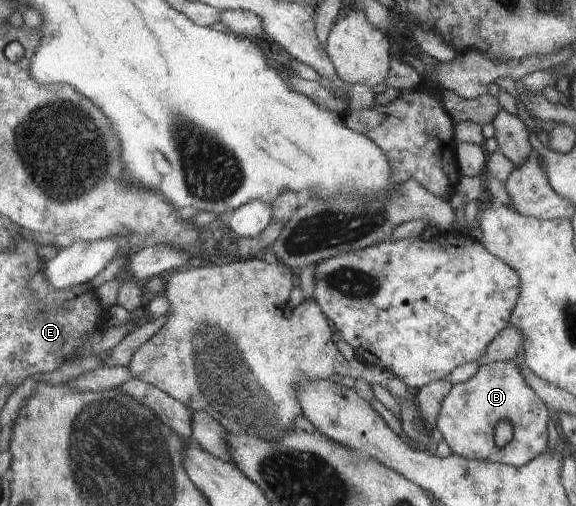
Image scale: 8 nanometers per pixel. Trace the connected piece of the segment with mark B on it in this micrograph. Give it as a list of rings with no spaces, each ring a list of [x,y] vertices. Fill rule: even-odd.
[[[502,361],[479,365],[472,378],[452,385],[442,401],[436,428],[443,434],[452,454],[471,461],[492,461],[504,463],[514,468],[523,467],[548,449],[548,419],[550,411],[545,402],[527,385],[515,362]],[[500,421],[508,421],[513,428],[513,437],[506,446],[497,447],[494,440],[495,426]]]

